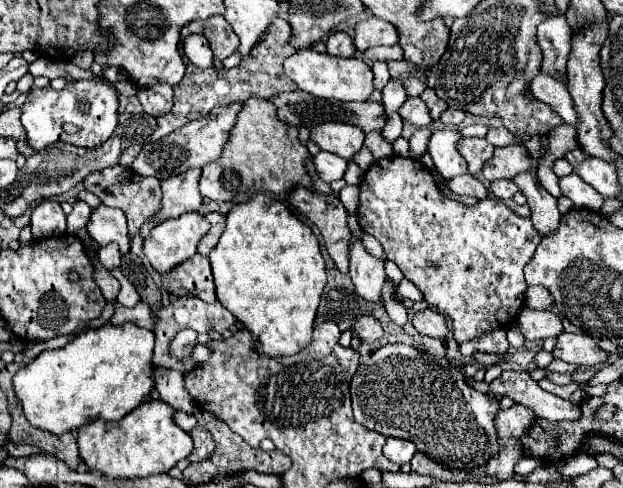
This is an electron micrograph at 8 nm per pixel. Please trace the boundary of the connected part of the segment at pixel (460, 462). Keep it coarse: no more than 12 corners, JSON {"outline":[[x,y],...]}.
{"outline":[[387,344],[351,380],[355,420],[445,468],[499,454],[499,398],[445,356]]}

